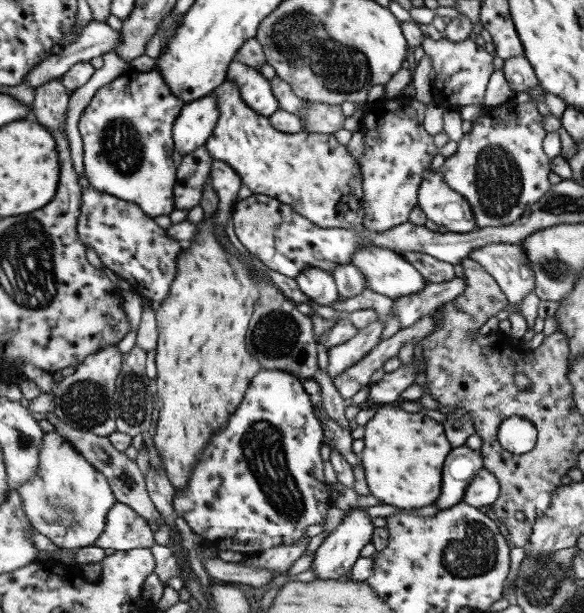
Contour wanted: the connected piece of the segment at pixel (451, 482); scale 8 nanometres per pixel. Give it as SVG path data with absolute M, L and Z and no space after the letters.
M463 445L450 451L444 462L442 494L440 494L438 502L434 503L438 512L463 502L468 485L483 466L483 456L479 450L472 450Z

